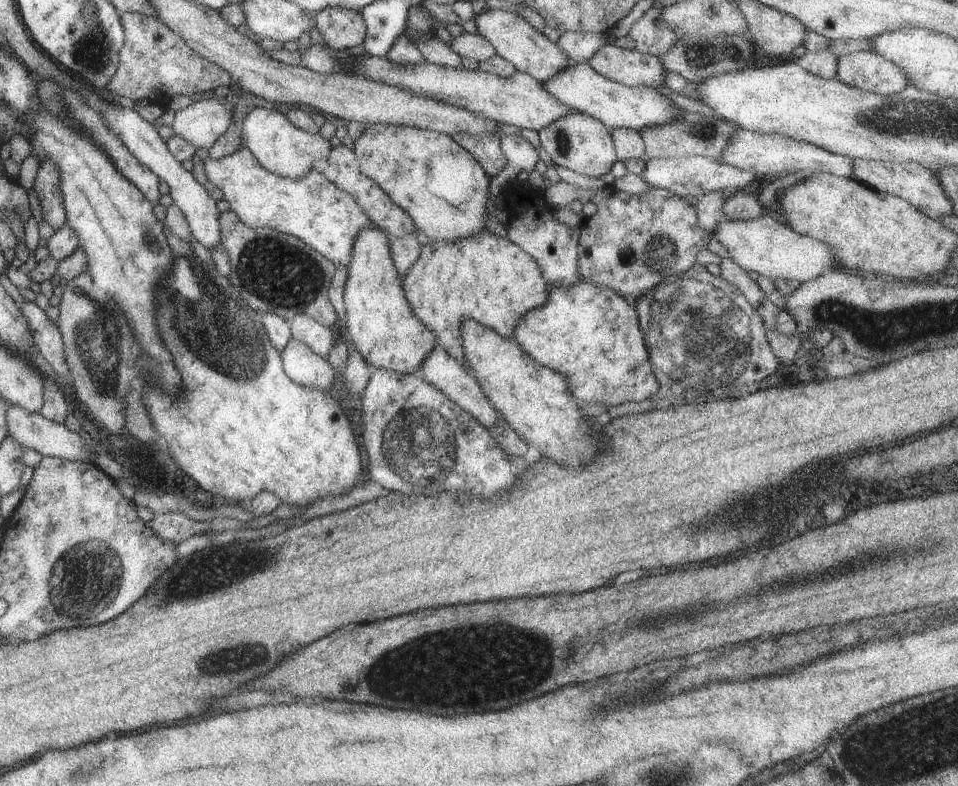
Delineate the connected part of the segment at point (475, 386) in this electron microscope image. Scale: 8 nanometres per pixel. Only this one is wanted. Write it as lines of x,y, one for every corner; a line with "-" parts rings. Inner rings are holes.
436,345
430,354
427,354
426,360
423,360
420,366
420,373
422,378
426,379
434,388
438,388
442,394
446,394
454,404
458,404
464,412
468,412
472,418
475,418
480,424
483,424
487,429
492,428
501,416
490,400
484,396
484,392
480,388
480,384
468,374
467,370
456,360
446,348
441,345

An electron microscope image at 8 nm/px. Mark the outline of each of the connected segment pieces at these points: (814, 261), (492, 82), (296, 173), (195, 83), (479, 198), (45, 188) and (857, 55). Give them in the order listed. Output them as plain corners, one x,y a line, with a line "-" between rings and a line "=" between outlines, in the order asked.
770,212
752,220
732,220
725,217
714,228
713,234
738,266
773,281
798,280
804,283
826,270
838,267
830,244
794,232
780,217
=
364,54
358,60
356,70
346,70
348,74
360,75
368,80
380,81
382,84
402,88
406,92
414,92
416,96
432,98
444,104
450,104
454,108
465,108
472,114
485,116
488,120
494,120
498,125
510,124
518,128
529,128
538,132
546,128
550,123
560,120
562,116
568,116
573,112
566,104
558,102
554,96
550,96
542,83
532,78
529,74
516,71
512,76
502,78
495,74
482,71
480,68
467,70
466,68
446,68
428,60
414,66
398,66
388,60
388,56
372,56
=
251,107
243,121
242,135
244,146
252,151
256,160
258,160
268,172
274,173
276,176
294,178
294,180
306,176
308,172
313,170
312,166
314,161
326,158
326,156
332,152
333,148
333,146
330,145
329,140
323,135
310,134
310,132
300,130
300,128
296,128
296,126
286,118
285,113
263,107
=
125,12
121,13
121,18
126,40
120,50
118,72
107,86
114,97
126,96
135,102
142,100
165,104
176,94
192,96
196,92
230,86
233,82
226,70
196,54
157,16
=
350,121
348,134
355,141
354,152
359,158
360,172
370,177
402,210
414,220
418,232
429,238
429,242
450,242
470,238
486,229
486,216
492,211
489,188
491,177
460,144
448,134
414,128
414,126
392,126
385,124
365,125
=
46,160
40,165
33,186
36,191
44,220
57,231
66,222
66,208
64,208
64,196
60,192
60,174
52,160
=
853,52
837,59
836,76
844,84
882,96
898,94
909,86
906,72
877,52

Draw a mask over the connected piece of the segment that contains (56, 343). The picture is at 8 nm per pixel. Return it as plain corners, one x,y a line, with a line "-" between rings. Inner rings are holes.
24,301
17,305
28,322
28,328
32,332
32,340
36,343
42,356
64,384
72,385
72,375
65,359
64,341
57,324
54,324
45,310
38,307
35,302

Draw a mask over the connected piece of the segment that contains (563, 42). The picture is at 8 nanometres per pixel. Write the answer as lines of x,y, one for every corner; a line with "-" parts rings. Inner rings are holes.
563,32
558,41
558,48
568,56
572,63
588,63
598,52
598,48
608,43
609,34
594,34
594,32

